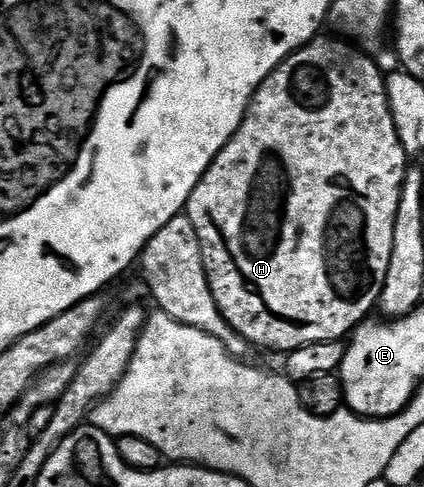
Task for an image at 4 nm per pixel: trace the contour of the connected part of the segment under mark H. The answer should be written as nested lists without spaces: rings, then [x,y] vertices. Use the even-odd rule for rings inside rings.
[[[315,38],[302,48],[297,48],[255,90],[250,108],[240,122],[236,134],[222,147],[220,154],[216,154],[216,158],[192,190],[184,209],[184,215],[192,222],[192,226],[196,226],[196,238],[200,238],[204,270],[220,314],[224,314],[232,330],[240,333],[255,349],[271,348],[274,352],[282,352],[281,354],[295,352],[300,346],[349,337],[373,313],[370,312],[373,308],[375,311],[376,305],[382,299],[384,278],[388,278],[388,266],[392,262],[396,214],[404,191],[402,183],[406,180],[408,157],[396,134],[396,122],[392,122],[386,93],[386,76],[378,68],[375,57],[366,55],[345,39],[322,39]]]

